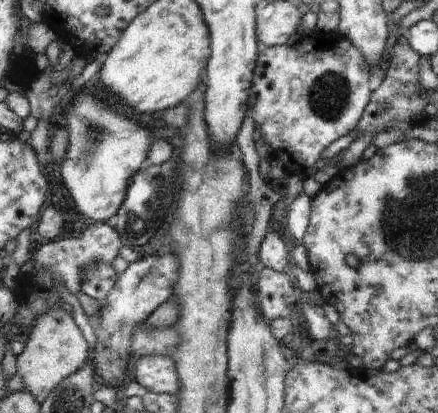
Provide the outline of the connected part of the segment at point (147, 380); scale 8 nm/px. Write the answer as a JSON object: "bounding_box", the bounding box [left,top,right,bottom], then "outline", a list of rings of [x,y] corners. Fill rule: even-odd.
{"bounding_box":[133,355,180,395],"outline":[[[147,355],[139,359],[138,362],[135,362],[133,366],[138,376],[138,384],[159,395],[166,392],[168,392],[168,394],[178,394],[178,390],[180,390],[180,380],[178,380],[176,364],[174,364],[172,358]]]}

